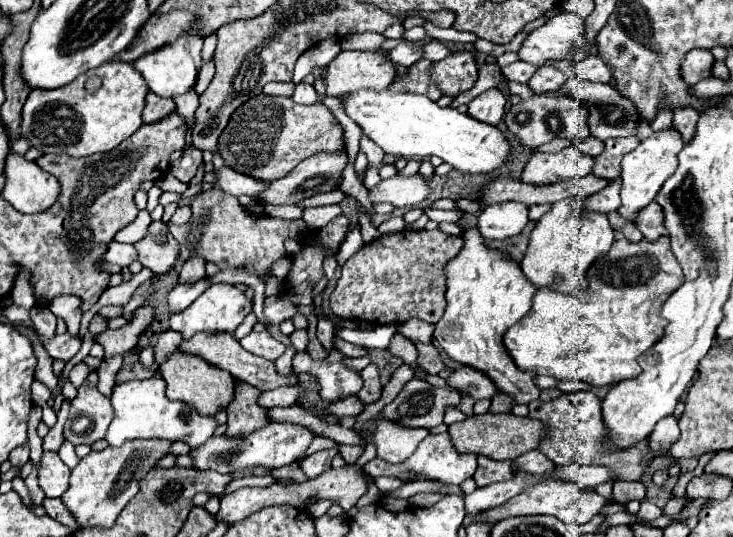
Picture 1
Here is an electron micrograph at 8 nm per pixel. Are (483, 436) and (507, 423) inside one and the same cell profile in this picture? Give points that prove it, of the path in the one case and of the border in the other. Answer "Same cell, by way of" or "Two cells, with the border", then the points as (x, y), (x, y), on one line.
Same cell, by way of (496, 436)

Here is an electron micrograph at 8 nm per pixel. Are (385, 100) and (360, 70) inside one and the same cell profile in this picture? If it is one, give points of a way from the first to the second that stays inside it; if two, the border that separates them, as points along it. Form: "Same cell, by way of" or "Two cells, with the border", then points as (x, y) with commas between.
Two cells, with the border (342, 98), (345, 97), (348, 93), (355, 93), (358, 92), (360, 89), (375, 89), (376, 91), (388, 89)

